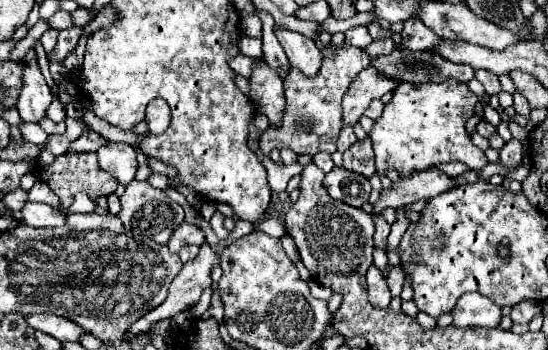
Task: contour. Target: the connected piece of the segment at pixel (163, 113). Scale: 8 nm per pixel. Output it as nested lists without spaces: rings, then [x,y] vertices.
[[[155,98],[149,102],[147,112],[145,112],[145,122],[147,122],[147,133],[158,135],[169,128],[171,120],[171,108],[163,98]]]

